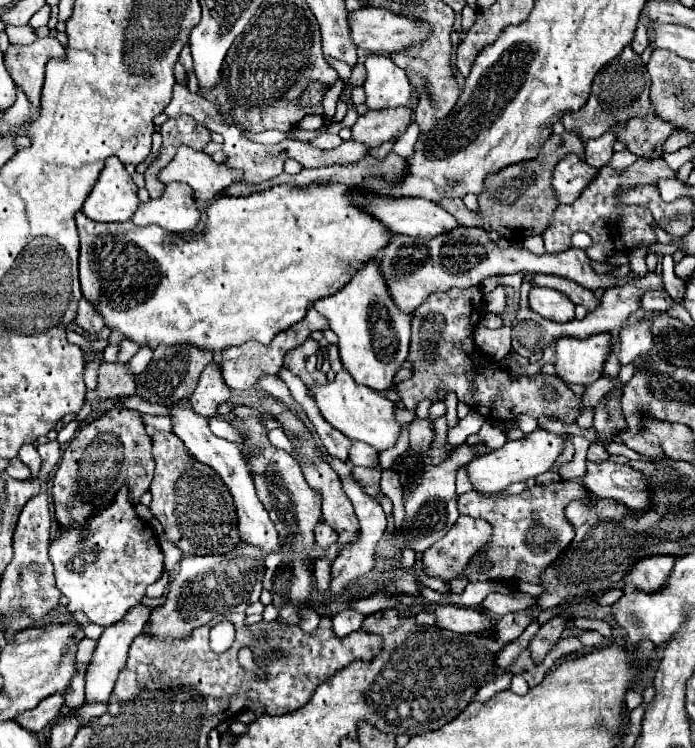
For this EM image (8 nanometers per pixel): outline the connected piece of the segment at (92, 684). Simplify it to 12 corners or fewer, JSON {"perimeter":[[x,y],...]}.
{"perimeter":[[150,608],[104,630],[86,672],[86,702],[108,701]]}

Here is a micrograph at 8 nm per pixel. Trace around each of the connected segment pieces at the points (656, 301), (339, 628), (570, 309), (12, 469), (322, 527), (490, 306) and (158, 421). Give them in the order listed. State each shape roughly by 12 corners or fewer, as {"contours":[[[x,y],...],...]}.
{"contours":[[[646,292],[642,310],[666,312],[674,300],[666,292]],[[346,608],[332,618],[338,636],[358,630],[366,616]],[[532,288],[530,308],[546,320],[574,320],[574,302]],[[12,458],[6,472],[16,480],[28,480],[30,468]],[[320,522],[314,528],[316,544],[328,548],[336,542],[336,532]],[[504,286],[484,296],[486,310],[500,314],[506,306]],[[142,414],[148,436],[156,432],[170,432],[168,416]]]}

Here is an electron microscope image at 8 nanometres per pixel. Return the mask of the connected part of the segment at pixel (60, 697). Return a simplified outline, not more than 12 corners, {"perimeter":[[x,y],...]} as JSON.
{"perimeter":[[64,694],[44,698],[14,720],[28,732],[40,732],[60,716]]}

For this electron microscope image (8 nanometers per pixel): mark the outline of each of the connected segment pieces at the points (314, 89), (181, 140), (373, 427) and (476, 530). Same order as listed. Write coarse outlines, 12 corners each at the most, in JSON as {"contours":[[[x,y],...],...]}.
{"contours":[[[318,82],[308,86],[300,98],[302,106],[318,104],[324,88]],[[182,115],[160,126],[162,148],[146,168],[150,198],[162,196],[158,172],[178,146],[204,150],[210,130]],[[340,370],[310,396],[350,440],[398,442],[396,404]],[[460,516],[422,556],[424,572],[458,578],[490,540],[488,522]]]}

